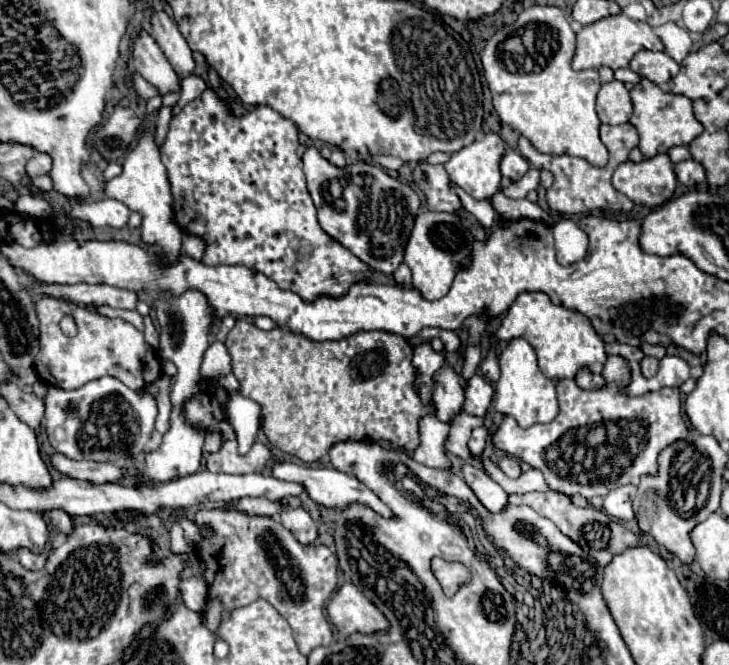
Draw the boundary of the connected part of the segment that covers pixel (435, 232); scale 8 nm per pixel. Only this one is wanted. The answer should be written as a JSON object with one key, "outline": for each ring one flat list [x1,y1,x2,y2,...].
{"outline":[[422,211,416,217,412,235,404,251,404,263,412,269,414,287,420,291,424,299,434,301,448,293,456,273,470,263,472,243,474,235,460,223,460,217,456,213]]}

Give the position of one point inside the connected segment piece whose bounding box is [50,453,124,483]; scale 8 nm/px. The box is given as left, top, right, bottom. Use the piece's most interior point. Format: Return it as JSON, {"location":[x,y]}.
{"location":[91,471]}

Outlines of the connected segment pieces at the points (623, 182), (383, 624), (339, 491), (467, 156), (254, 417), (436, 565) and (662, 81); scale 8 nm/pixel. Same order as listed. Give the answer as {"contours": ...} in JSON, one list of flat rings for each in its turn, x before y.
{"contours":[[[660,153,642,163,622,163,614,171,612,185,634,203,658,207,672,199,678,181,668,155]],[[352,583,340,585,340,589,328,599,326,611,338,633,344,637,356,631,374,633,388,629,386,617]],[[274,461,268,465,268,473,276,479,282,479,282,481,296,481,300,485,304,485,304,491,308,493,308,497,312,501,316,501,318,505,322,507,332,507,332,509,344,509,348,507,350,503,364,503,368,507,372,507,376,513,380,513,382,517,390,517,392,511,366,487,362,485,356,477,352,475,346,475,342,471,336,471,336,469,326,469,326,467,310,467,310,465,294,465,294,463,280,463,280,461]],[[486,133,482,141,474,141,462,151,454,153,444,165,450,181,460,185,474,199,490,199,500,189,500,157,506,151,506,143,496,133]],[[228,391,228,405,226,415,230,425,236,431,238,439,238,453,244,455,252,447,258,431,260,431,260,405,252,399,242,397,236,391]],[[432,559,432,571,440,581,446,595,454,595,460,585,470,581,470,571,462,563,446,563,442,559]],[[640,51,630,61,630,69,638,73,644,79,650,79,652,83,664,87,680,69,680,65,660,51]]]}

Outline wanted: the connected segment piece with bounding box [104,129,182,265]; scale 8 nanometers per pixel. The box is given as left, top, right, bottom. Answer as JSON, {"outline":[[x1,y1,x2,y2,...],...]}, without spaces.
{"outline":[[152,129,142,131,140,139,136,141,136,147,130,149,130,153,122,163,122,173,106,181,104,195,122,201,130,211,142,215,142,225,140,225,142,241,150,247,158,247,162,265,174,265,178,261,178,257,182,255,182,231,178,225,174,225,172,219,172,193,168,189,166,169,160,161,160,151]]}

